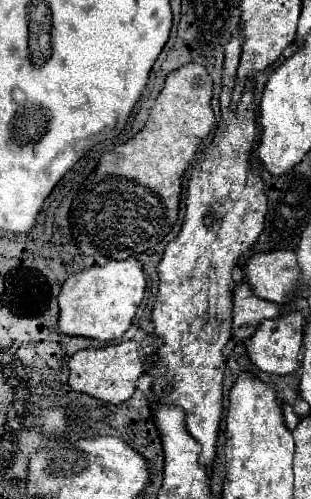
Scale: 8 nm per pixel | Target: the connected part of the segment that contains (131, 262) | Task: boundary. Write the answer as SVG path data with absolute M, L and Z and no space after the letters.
M136 258L108 260L106 266L92 266L70 276L58 294L58 332L62 336L84 336L100 342L122 338L142 302L146 274Z

